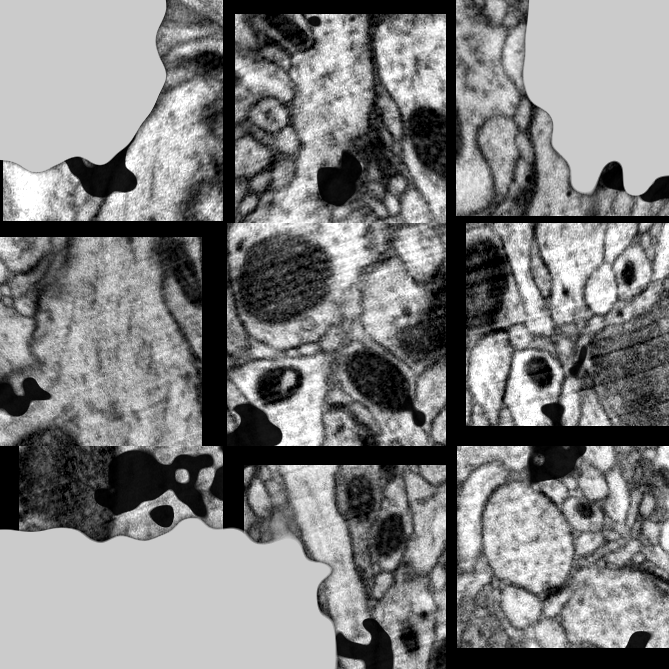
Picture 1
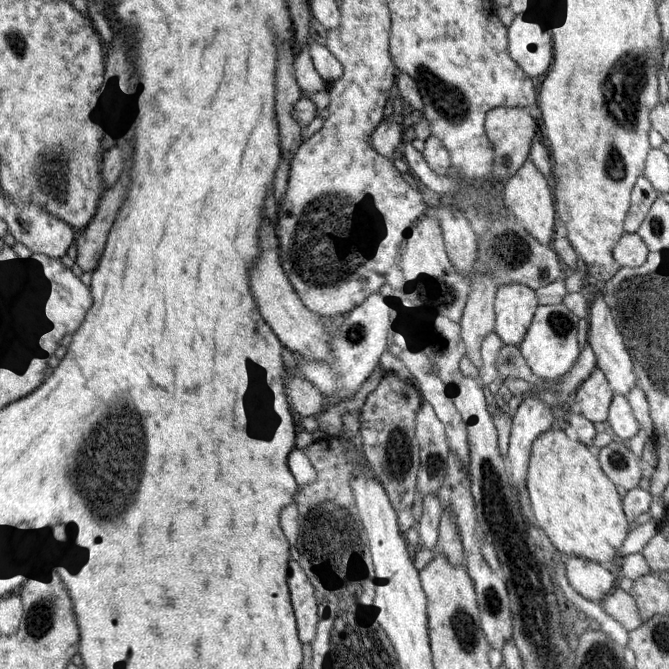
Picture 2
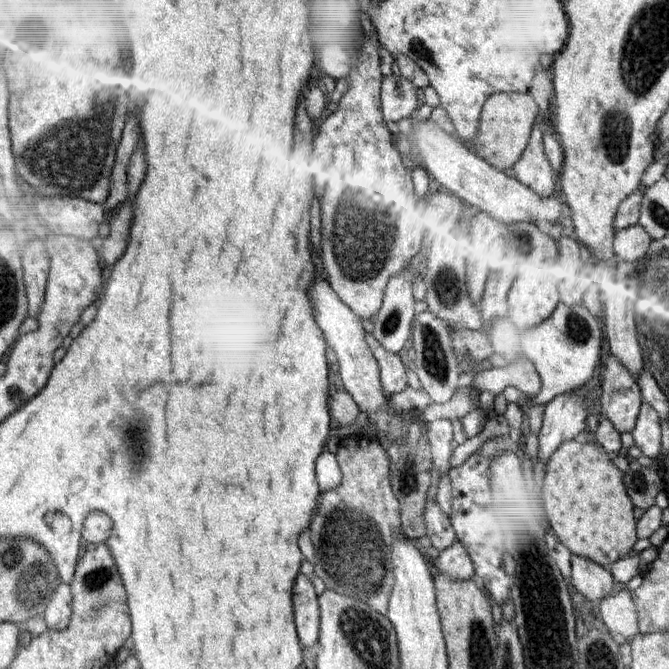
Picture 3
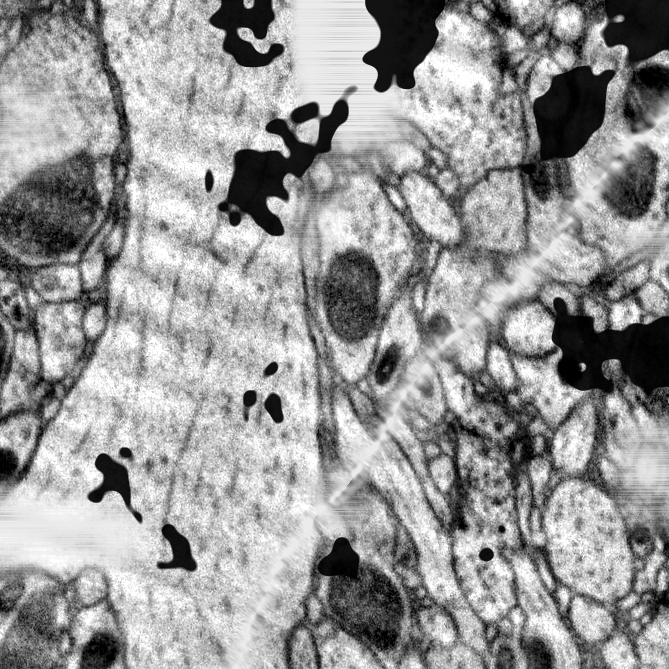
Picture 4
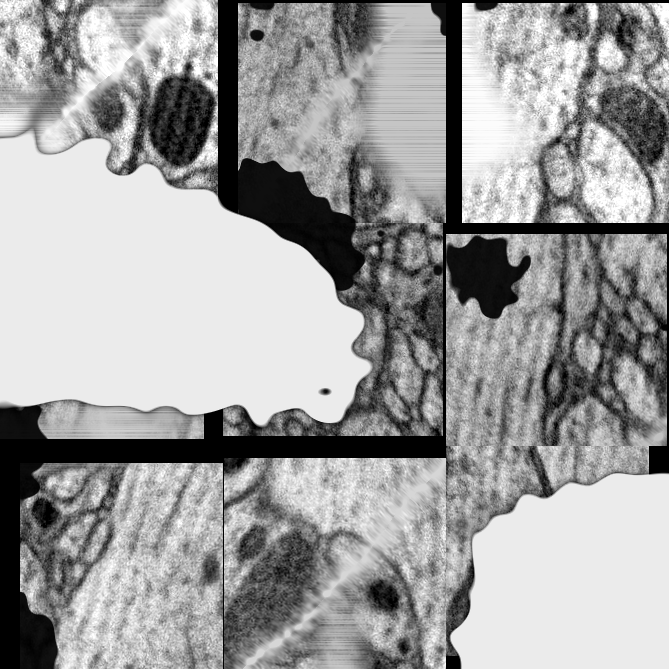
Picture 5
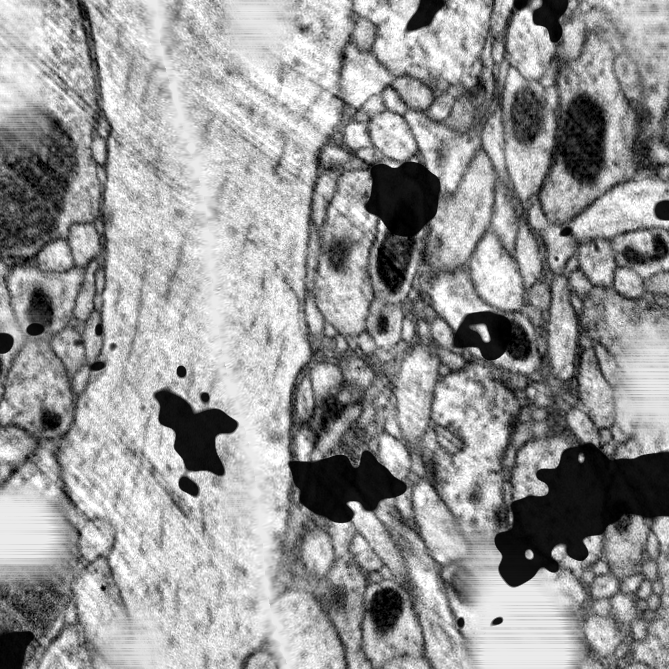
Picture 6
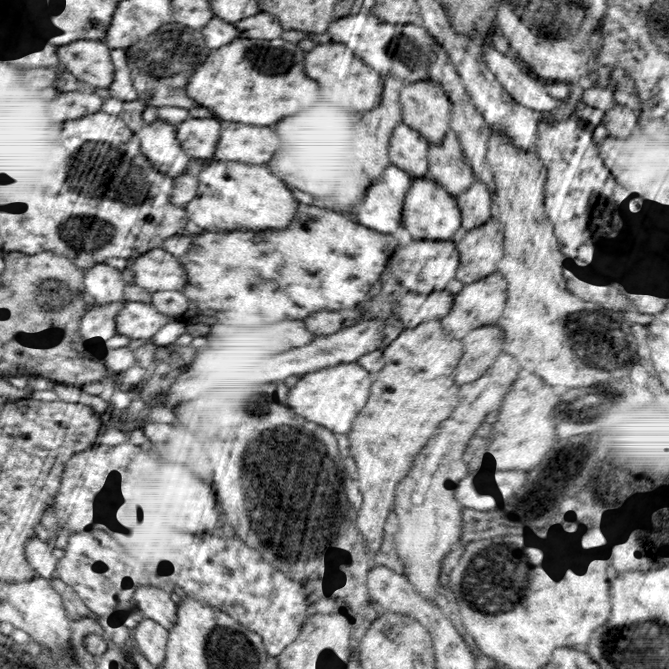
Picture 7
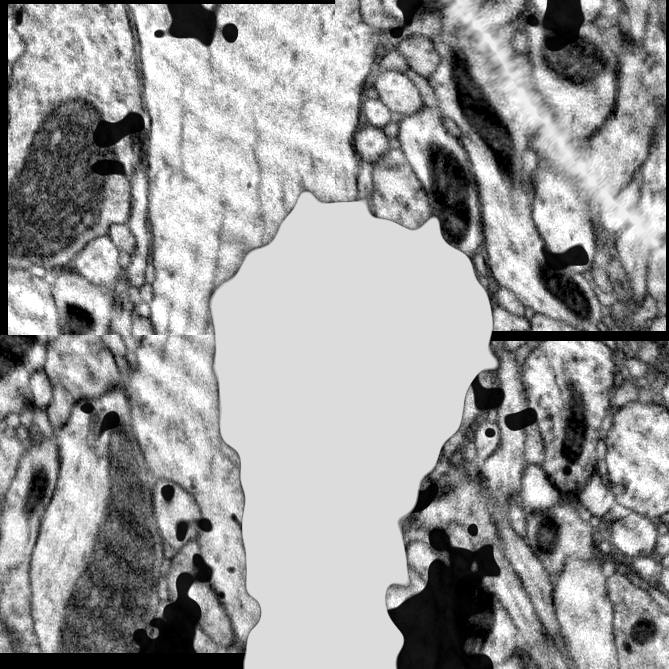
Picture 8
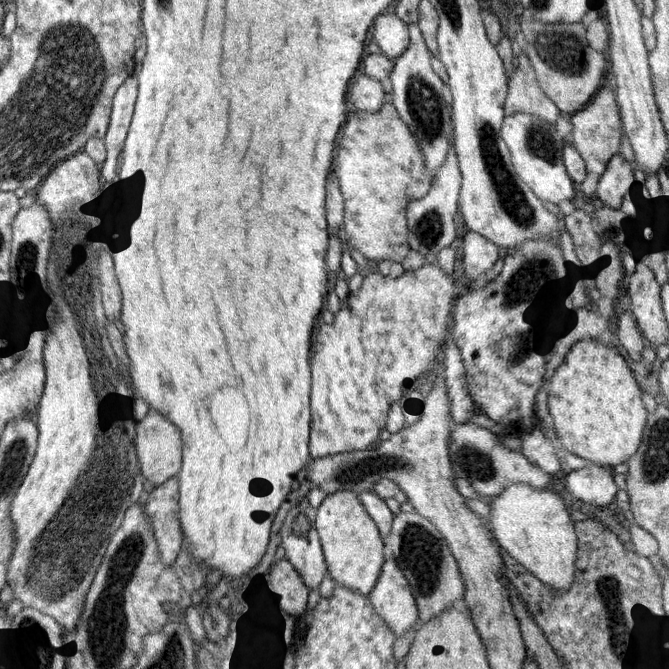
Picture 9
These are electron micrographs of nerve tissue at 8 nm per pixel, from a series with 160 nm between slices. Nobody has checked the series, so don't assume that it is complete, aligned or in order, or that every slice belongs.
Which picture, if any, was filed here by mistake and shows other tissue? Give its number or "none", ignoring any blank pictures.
7

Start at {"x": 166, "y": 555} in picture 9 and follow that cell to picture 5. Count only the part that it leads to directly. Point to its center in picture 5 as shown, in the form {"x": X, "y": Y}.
{"x": 386, "y": 623}

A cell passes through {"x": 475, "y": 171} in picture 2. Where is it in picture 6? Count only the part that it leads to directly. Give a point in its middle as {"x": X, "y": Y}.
{"x": 450, "y": 40}

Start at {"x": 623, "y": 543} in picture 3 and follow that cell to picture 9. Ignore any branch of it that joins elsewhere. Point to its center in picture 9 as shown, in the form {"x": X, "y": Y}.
{"x": 601, "y": 408}

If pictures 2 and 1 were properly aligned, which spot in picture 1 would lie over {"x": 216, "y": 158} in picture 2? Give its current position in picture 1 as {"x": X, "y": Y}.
{"x": 170, "y": 201}

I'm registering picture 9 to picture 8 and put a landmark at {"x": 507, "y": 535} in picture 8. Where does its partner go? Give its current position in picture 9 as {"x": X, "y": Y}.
{"x": 443, "y": 482}

